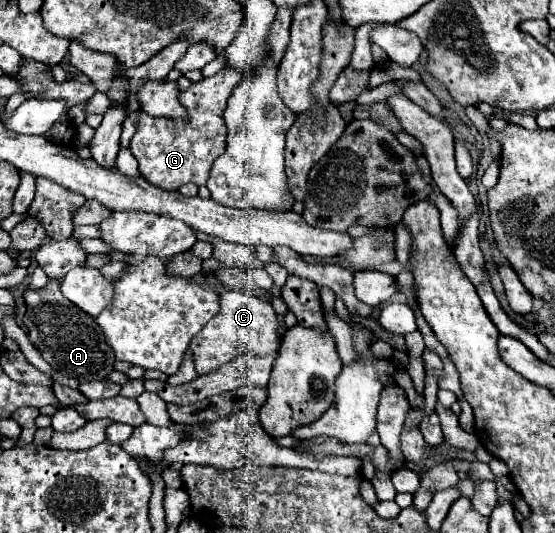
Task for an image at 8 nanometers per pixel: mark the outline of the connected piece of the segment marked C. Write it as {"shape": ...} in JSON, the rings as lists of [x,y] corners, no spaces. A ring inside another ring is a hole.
{"shape":[[[242,291],[220,293],[220,311],[190,341],[195,370],[199,375],[224,365],[226,361],[242,353],[268,355],[276,351],[278,347],[280,347],[280,339],[278,339],[278,329],[276,329],[276,313],[272,305]]]}

